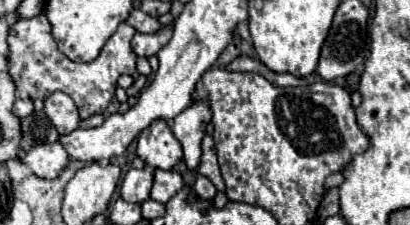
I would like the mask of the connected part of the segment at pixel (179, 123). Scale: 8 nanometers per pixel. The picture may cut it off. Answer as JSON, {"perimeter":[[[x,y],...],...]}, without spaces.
{"perimeter":[[[191,102],[187,110],[183,110],[179,116],[173,118],[171,130],[175,138],[183,146],[183,158],[187,162],[187,168],[195,170],[201,160],[201,140],[205,136],[205,128],[211,122],[211,108],[207,102]]]}

